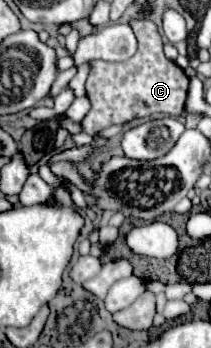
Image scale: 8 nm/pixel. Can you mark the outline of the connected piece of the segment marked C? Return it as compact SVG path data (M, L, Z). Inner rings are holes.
M135 18L129 22L133 28L139 50L125 62L89 62L89 78L87 78L87 98L91 100L91 112L85 116L83 130L87 134L95 134L101 128L113 124L127 124L129 116L151 116L151 114L167 114L167 116L181 116L189 78L187 74L171 62L163 54L163 42L157 32L157 26L147 18Z

